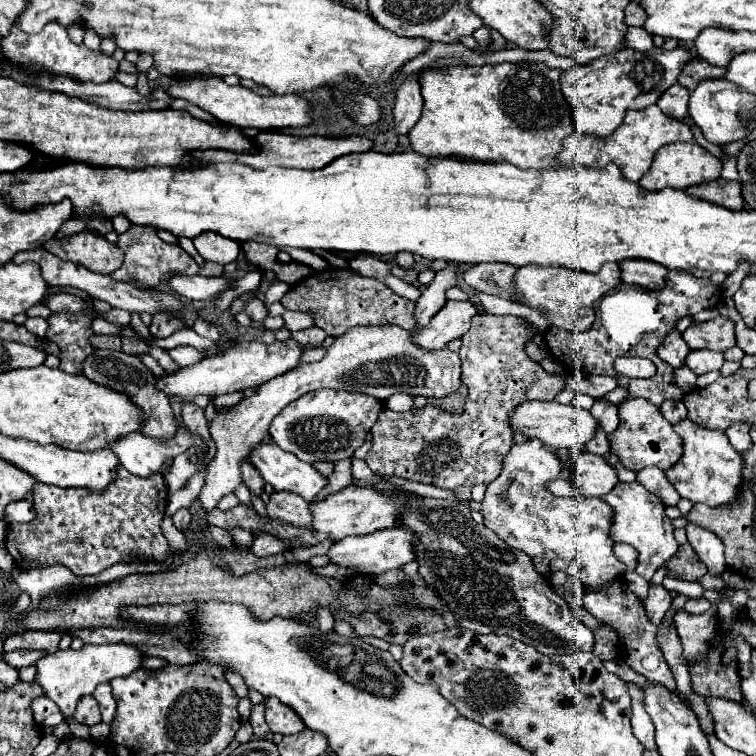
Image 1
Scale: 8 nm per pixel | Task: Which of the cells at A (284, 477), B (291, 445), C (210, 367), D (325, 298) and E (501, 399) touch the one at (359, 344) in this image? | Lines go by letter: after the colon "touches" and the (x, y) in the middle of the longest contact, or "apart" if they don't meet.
A: touches (253, 449)
B: touches (319, 390)
C: touches (279, 375)
D: touches (376, 325)
E: touches (460, 365)

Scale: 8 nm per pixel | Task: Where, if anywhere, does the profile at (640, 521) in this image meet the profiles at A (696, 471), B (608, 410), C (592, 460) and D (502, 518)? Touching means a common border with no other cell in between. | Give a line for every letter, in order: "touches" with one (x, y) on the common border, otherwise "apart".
A: apart
B: apart
C: touches (610, 491)
D: touches (611, 518)

